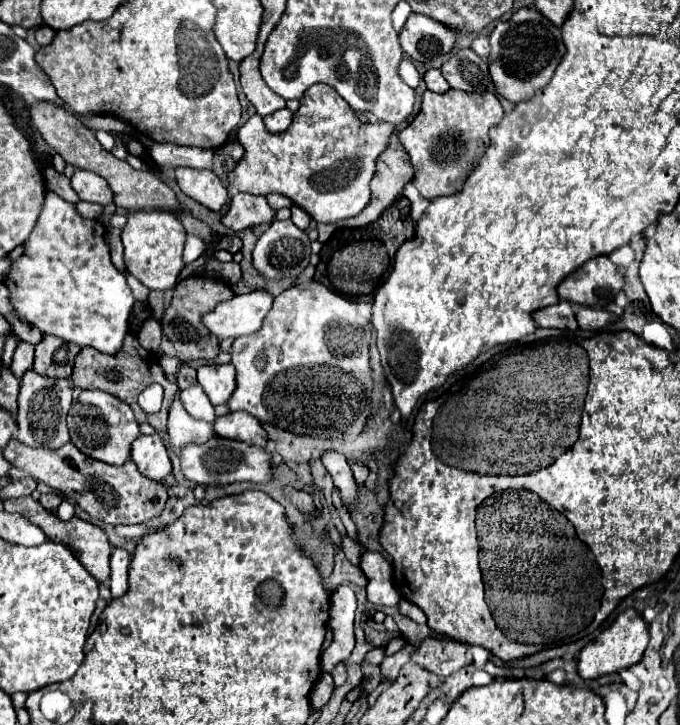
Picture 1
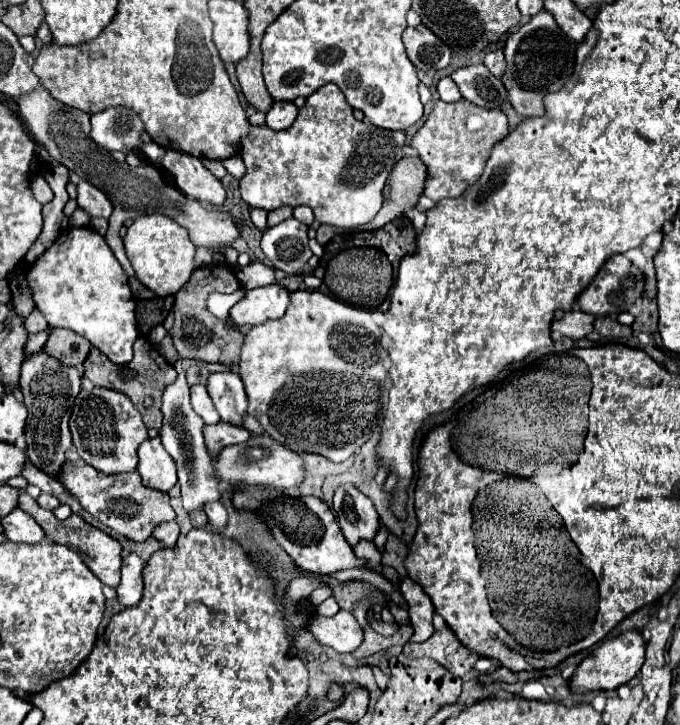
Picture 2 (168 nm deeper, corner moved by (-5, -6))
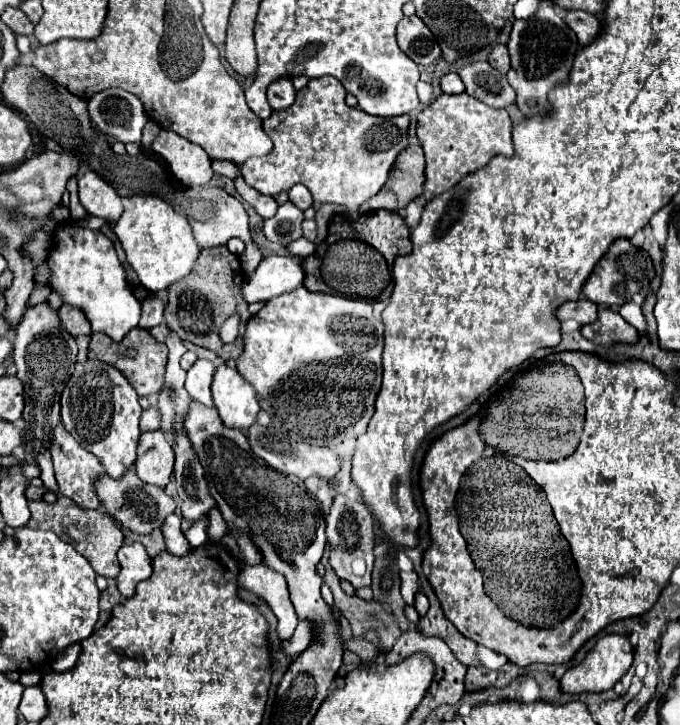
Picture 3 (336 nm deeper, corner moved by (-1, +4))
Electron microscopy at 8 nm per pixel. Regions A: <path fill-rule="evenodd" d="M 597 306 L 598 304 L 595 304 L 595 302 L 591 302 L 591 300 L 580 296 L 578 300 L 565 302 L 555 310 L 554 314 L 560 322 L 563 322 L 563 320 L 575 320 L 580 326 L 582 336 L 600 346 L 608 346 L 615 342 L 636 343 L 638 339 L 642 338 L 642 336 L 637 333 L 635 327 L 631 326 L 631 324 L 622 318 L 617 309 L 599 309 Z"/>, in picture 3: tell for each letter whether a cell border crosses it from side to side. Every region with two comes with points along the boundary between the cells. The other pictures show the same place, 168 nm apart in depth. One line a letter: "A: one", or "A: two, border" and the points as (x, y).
A: two, border (600, 309), (597, 312), (597, 317), (591, 323), (580, 327)

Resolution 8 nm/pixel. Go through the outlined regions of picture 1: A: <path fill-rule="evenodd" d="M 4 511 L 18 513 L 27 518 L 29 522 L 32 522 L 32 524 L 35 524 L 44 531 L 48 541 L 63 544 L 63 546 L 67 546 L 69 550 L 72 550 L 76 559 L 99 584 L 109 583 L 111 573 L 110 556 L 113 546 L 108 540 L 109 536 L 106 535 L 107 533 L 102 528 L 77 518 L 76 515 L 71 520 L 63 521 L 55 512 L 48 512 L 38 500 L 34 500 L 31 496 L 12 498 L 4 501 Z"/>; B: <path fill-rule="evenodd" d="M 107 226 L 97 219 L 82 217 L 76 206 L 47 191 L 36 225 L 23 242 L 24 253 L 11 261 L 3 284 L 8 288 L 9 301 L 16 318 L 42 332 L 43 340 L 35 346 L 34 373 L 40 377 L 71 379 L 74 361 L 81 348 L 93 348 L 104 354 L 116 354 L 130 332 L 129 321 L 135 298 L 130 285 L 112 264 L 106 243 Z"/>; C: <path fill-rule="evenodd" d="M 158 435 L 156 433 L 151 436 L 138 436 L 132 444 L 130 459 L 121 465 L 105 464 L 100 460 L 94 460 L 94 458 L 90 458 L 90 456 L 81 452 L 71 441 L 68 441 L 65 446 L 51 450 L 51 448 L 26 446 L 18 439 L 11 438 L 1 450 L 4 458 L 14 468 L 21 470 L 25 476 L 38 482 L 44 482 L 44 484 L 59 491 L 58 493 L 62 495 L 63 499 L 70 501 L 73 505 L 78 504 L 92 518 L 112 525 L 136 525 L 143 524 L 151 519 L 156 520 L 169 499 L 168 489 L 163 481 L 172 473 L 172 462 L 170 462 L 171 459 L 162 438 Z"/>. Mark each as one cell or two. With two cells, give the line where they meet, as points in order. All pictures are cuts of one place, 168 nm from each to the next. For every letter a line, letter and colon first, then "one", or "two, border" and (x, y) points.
A: one
B: two, border (43, 335), (51, 334), (57, 336), (65, 341), (76, 344), (80, 348)
C: two, border (130, 457), (143, 475), (162, 481)

